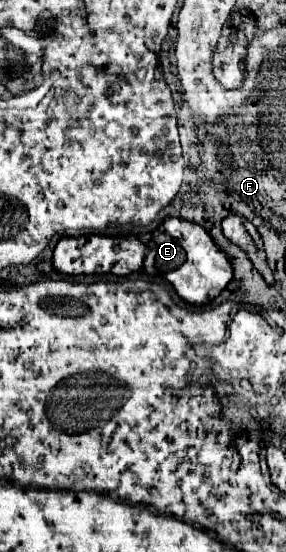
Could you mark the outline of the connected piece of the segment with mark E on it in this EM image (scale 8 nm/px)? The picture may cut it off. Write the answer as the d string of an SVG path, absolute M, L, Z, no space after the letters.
M166 218L158 230L154 230L148 236L138 236L132 240L118 240L112 236L78 236L78 238L62 238L56 248L54 248L54 268L62 274L70 274L70 276L78 276L78 274L108 274L114 272L116 276L128 276L128 274L160 274L164 276L174 290L178 292L180 298L184 298L190 304L208 304L210 300L214 300L224 288L226 284L232 280L234 270L232 270L232 262L228 258L228 254L224 254L212 240L212 236L196 222L188 222L182 218Z

